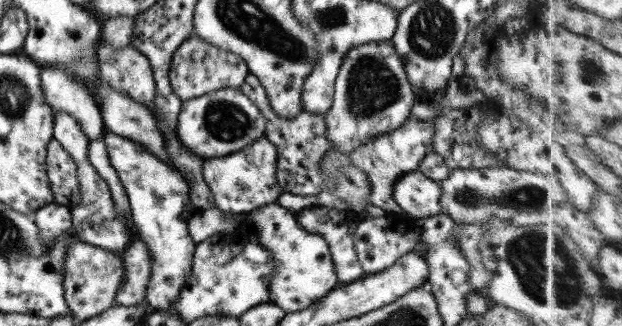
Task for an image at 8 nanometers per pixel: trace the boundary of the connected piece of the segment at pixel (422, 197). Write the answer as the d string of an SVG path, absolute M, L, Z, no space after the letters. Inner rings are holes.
M421 171L405 173L395 182L393 186L393 200L403 210L403 215L409 221L425 220L434 217L435 214L442 212L442 206L439 202L441 198L441 185L431 178L427 178Z

